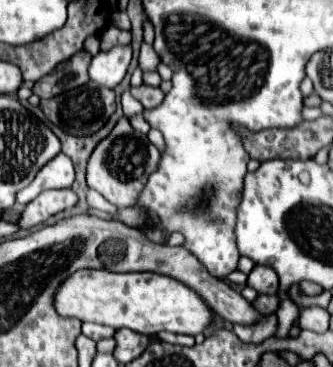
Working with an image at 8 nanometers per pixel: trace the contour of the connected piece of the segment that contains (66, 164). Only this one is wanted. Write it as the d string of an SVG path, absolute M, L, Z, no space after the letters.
M64 153L56 155L56 159L48 161L36 175L36 179L24 187L24 191L16 193L16 203L26 205L32 199L36 199L36 195L40 195L46 189L70 189L74 183L74 167L70 157L66 157Z

